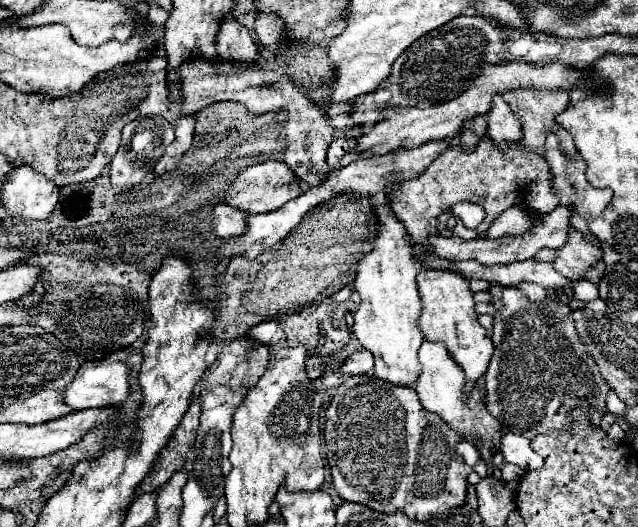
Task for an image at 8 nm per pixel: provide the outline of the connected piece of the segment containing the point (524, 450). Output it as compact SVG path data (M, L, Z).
M504 429L504 435L500 439L500 453L504 461L514 463L526 471L542 467L542 457L532 451L530 439L526 439L524 435L512 433L508 429Z

